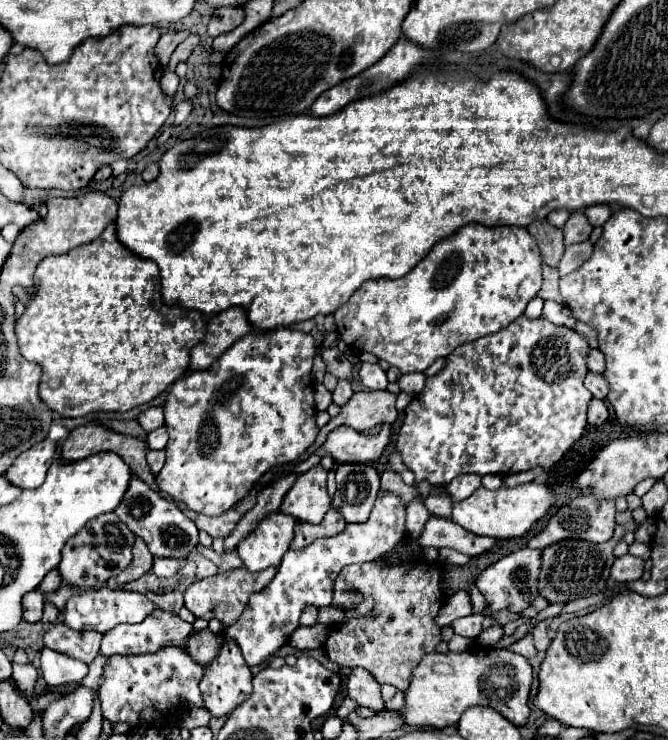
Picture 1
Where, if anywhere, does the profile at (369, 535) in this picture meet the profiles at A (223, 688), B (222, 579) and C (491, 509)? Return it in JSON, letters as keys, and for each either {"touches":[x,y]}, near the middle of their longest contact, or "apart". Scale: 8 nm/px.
{"A":{"touches":[239,650]},"B":{"touches":[250,596]},"C":"apart"}

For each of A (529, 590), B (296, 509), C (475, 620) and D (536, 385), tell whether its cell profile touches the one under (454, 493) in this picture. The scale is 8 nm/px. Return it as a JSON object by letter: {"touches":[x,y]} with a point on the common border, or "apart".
{"A":"apart","B":"apart","C":"apart","D":{"touches":[462,474]}}

